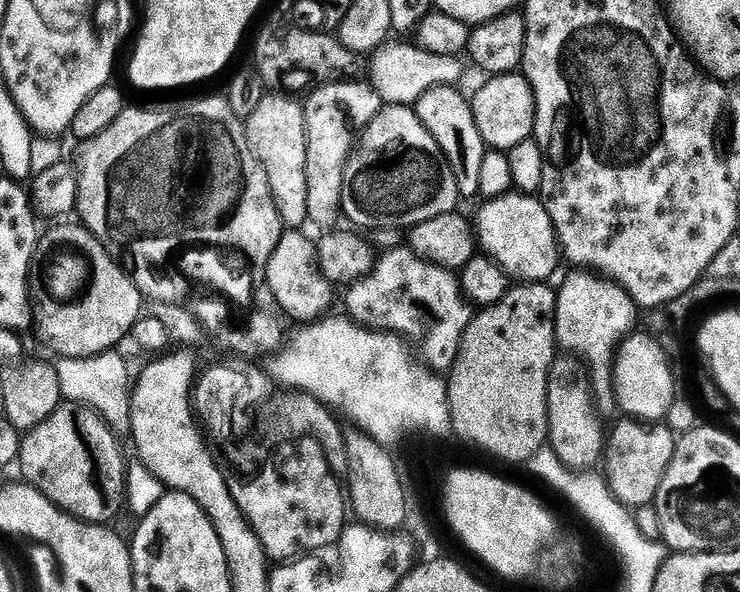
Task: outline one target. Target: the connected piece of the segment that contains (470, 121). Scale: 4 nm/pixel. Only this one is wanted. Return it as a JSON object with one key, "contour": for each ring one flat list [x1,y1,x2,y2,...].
{"contour":[[437,86,426,90,422,98,417,100,414,107,418,118,430,130,434,142,438,142,440,149,446,154,446,158,452,163,456,172,456,181,461,197,474,198,480,196,480,183,482,182,482,160,486,151,486,145,482,134,476,125,476,119,472,113,469,97,460,93,456,86]]}

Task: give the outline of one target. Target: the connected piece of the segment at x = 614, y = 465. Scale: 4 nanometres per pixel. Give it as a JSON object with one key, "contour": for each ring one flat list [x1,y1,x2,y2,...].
{"contour":[[635,418,621,421,606,440,606,451,602,457,603,463,608,463,606,481,621,504,629,510,639,510,655,501,658,486,672,461,677,437,670,427,660,422,641,422]]}

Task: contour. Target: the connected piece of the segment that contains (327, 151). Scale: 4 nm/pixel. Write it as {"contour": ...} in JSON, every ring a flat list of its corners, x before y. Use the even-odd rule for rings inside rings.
{"contour":[[346,80,338,84,322,84,307,97,304,104,306,118,306,180,308,190,306,202,308,218,314,225,324,230,332,230,342,220,342,190,344,171,348,158,354,151,354,132,363,130,381,110,382,101,371,83,360,84,356,80]]}

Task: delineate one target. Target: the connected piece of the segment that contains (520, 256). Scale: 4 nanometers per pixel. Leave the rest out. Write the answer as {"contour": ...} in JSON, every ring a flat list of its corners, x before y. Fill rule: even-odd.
{"contour":[[509,194,489,199,480,212,478,224,478,244,487,255,491,256,509,277,516,282,548,282,556,272,556,263,562,260,562,249,556,238,556,228,547,207,528,194]]}

